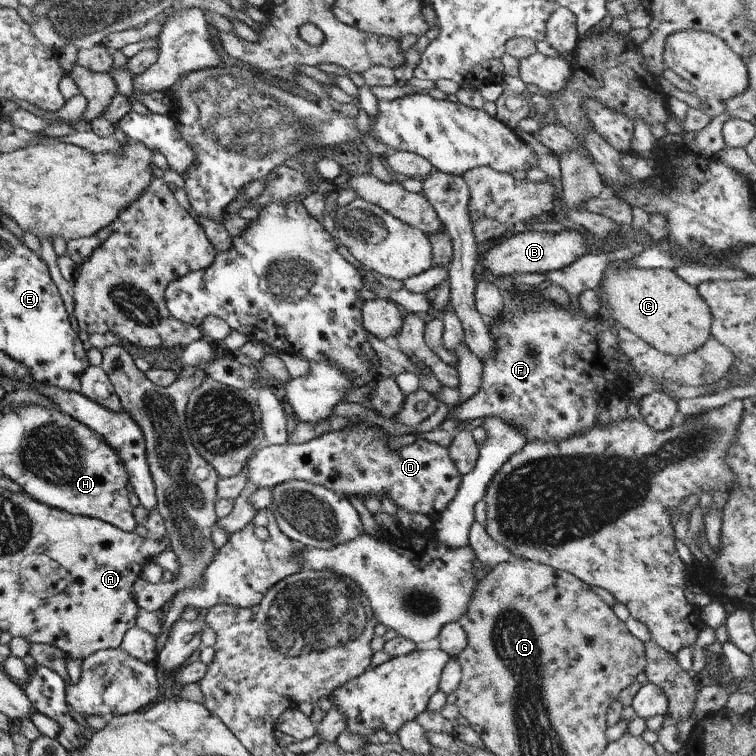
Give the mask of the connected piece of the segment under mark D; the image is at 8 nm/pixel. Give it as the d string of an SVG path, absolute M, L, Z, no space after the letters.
M351 416L351 428L327 431L300 444L262 445L246 460L248 487L259 489L274 487L290 480L304 480L360 501L367 495L377 500L388 497L396 507L418 513L433 520L441 514L457 494L461 475L447 448L425 439L390 450L387 442L391 436L375 425Z

